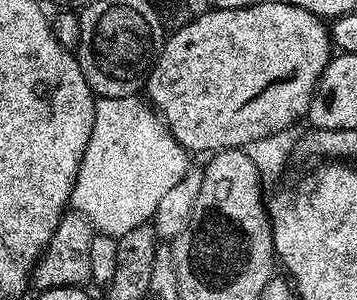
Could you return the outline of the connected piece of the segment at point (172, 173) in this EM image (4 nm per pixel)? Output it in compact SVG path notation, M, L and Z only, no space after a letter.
M138 95L96 99L93 134L85 146L71 191L70 207L84 216L96 233L105 236L121 237L129 230L148 223L154 217L157 202L161 202L162 196L185 178L187 169L193 164L187 149L173 136L159 112L146 99L139 99Z

